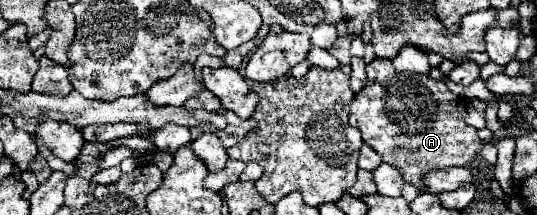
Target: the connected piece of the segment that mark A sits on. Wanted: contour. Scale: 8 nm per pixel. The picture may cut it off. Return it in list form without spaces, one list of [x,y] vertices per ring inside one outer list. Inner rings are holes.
[[[376,57],[366,65],[366,73],[368,83],[350,105],[350,125],[362,133],[362,141],[372,147],[382,161],[400,171],[404,183],[424,191],[422,177],[428,171],[448,165],[464,167],[476,161],[484,143],[478,137],[478,129],[466,123],[466,99],[452,95],[442,81],[434,81],[428,75],[398,73],[390,59]]]

